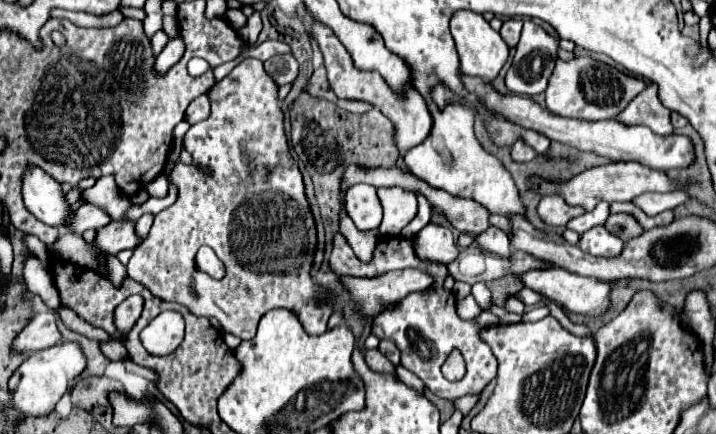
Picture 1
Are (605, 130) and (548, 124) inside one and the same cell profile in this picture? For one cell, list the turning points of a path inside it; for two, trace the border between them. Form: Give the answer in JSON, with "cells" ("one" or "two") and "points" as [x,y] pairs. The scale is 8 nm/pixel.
{"cells":"one","points":[[577,133]]}

